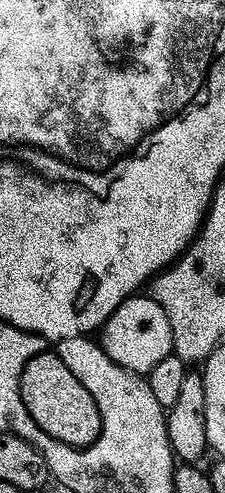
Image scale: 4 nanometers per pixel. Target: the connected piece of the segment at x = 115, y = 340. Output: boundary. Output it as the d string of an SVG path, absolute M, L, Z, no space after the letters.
M133 295L123 301L109 317L104 320L98 333L98 343L106 355L123 369L132 373L147 375L162 359L173 356L170 319L166 311L150 295Z

